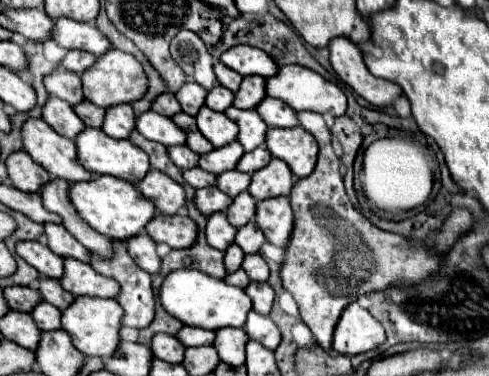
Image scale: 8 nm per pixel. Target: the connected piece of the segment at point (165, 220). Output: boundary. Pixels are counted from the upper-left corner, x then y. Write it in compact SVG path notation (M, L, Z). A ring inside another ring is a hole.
M157 214L145 228L155 242L165 242L171 248L191 248L197 240L197 224L189 216Z

